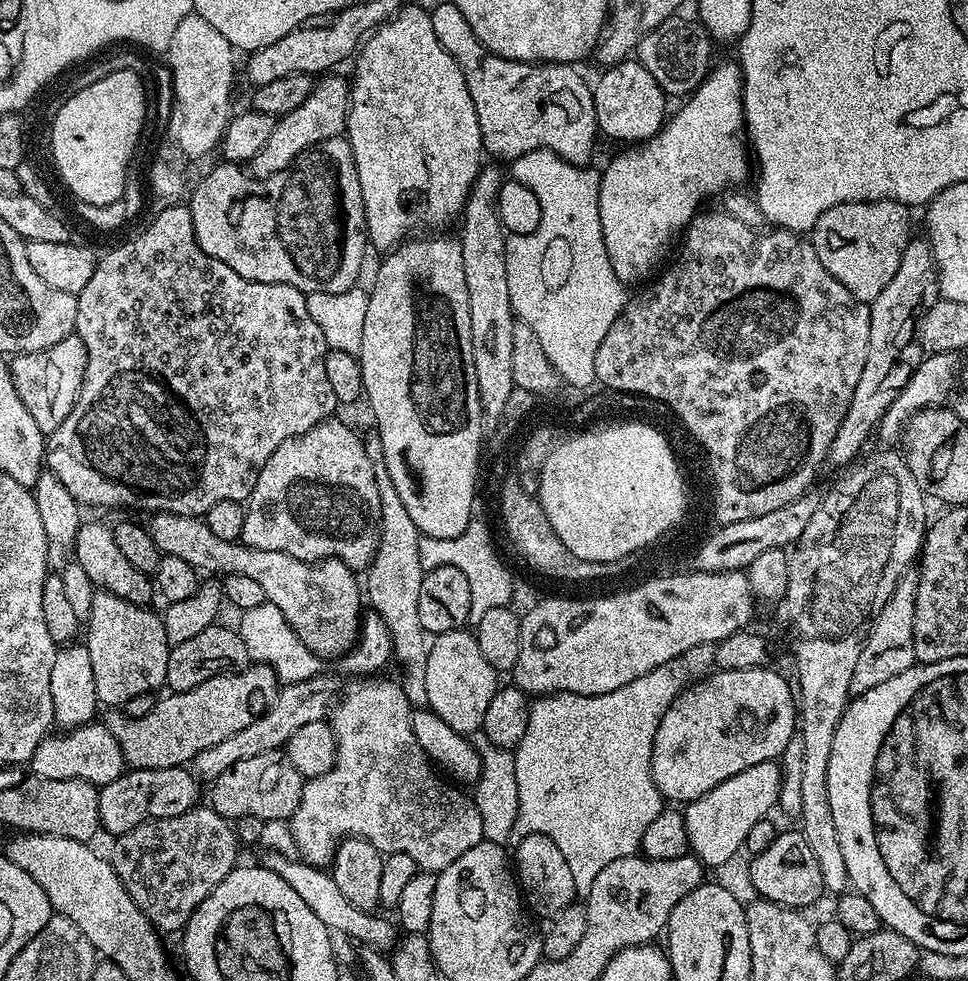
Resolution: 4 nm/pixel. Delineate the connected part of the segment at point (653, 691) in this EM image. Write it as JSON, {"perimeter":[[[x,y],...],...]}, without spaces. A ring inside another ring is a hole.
{"perimeter":[[[699,643],[669,664],[650,670],[634,682],[626,682],[610,694],[583,696],[573,692],[554,692],[531,701],[526,722],[526,734],[514,750],[514,776],[517,778],[517,818],[511,839],[521,840],[530,834],[542,834],[562,850],[562,858],[574,874],[577,897],[587,897],[594,878],[602,866],[610,866],[618,858],[640,852],[646,826],[662,811],[662,797],[652,777],[652,747],[662,714],[689,684],[707,677],[717,660],[717,644]]]}

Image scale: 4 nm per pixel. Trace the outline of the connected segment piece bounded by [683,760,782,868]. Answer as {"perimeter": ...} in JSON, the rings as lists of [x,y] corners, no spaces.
{"perimeter":[[[767,760],[756,766],[744,767],[738,774],[726,778],[726,782],[719,783],[714,790],[689,801],[683,813],[691,853],[708,868],[730,861],[738,850],[743,849],[751,827],[777,807],[781,782],[781,765],[777,761]]]}

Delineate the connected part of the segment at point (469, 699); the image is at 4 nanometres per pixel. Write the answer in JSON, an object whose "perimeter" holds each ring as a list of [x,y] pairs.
{"perimeter":[[[468,630],[439,633],[427,645],[425,670],[427,707],[456,732],[473,734],[481,731],[486,706],[490,706],[490,698],[494,698],[498,687],[498,673],[486,658],[482,658],[475,635]]]}

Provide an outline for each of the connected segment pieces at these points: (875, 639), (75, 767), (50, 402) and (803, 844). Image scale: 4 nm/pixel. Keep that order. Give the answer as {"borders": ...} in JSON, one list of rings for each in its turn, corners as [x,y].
{"borders":[[[[912,570],[905,572],[904,577],[896,584],[894,594],[890,594],[886,606],[882,606],[880,613],[872,619],[872,627],[858,654],[858,662],[854,665],[854,678],[850,678],[853,697],[862,696],[866,690],[874,690],[874,686],[882,686],[882,682],[890,682],[890,678],[898,678],[898,674],[916,667],[918,661],[914,654],[914,602],[917,590],[917,573]]],[[[103,723],[84,724],[80,728],[70,728],[59,734],[61,736],[45,736],[44,741],[34,750],[30,761],[31,775],[85,780],[97,786],[114,782],[114,778],[124,775],[126,765],[122,746],[118,746],[118,742]]],[[[75,334],[62,338],[62,342],[54,342],[54,346],[45,352],[22,352],[11,357],[14,389],[42,433],[50,434],[58,430],[66,414],[74,410],[74,402],[82,390],[87,361],[86,346],[82,338]]],[[[781,831],[762,850],[762,854],[752,856],[752,865],[748,868],[748,876],[752,879],[752,888],[757,897],[769,900],[770,903],[784,905],[785,908],[807,910],[826,889],[822,882],[822,870],[818,870],[818,858],[814,858],[814,850],[810,850],[803,831]]]]}

